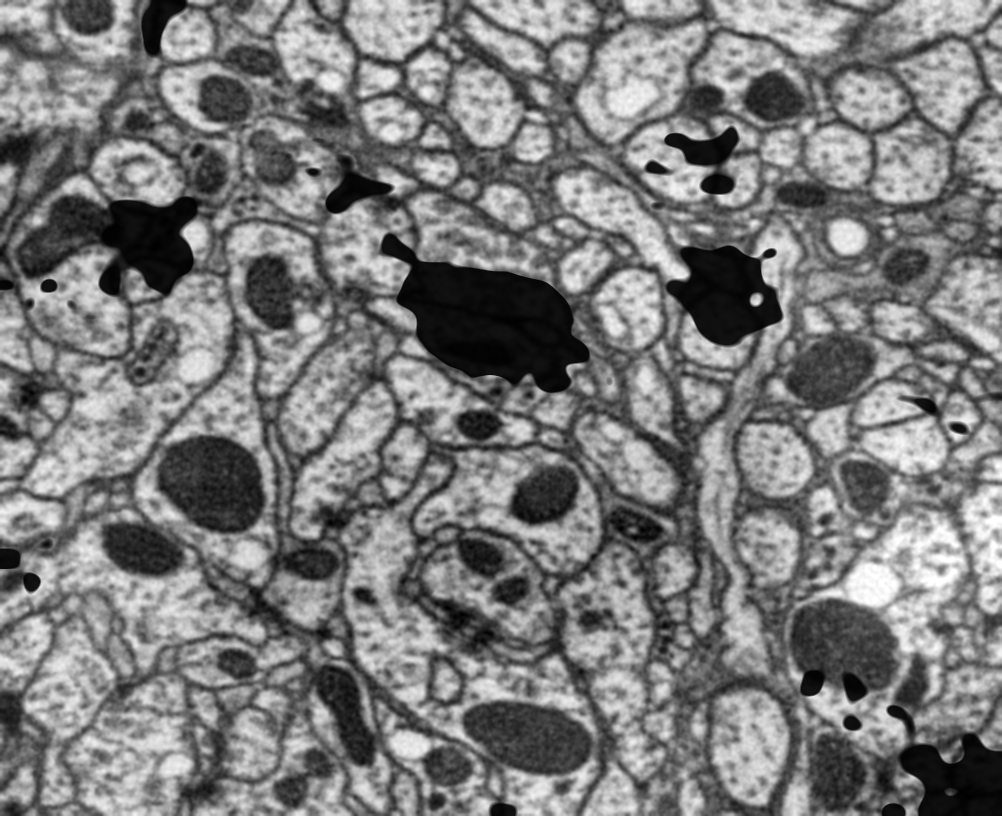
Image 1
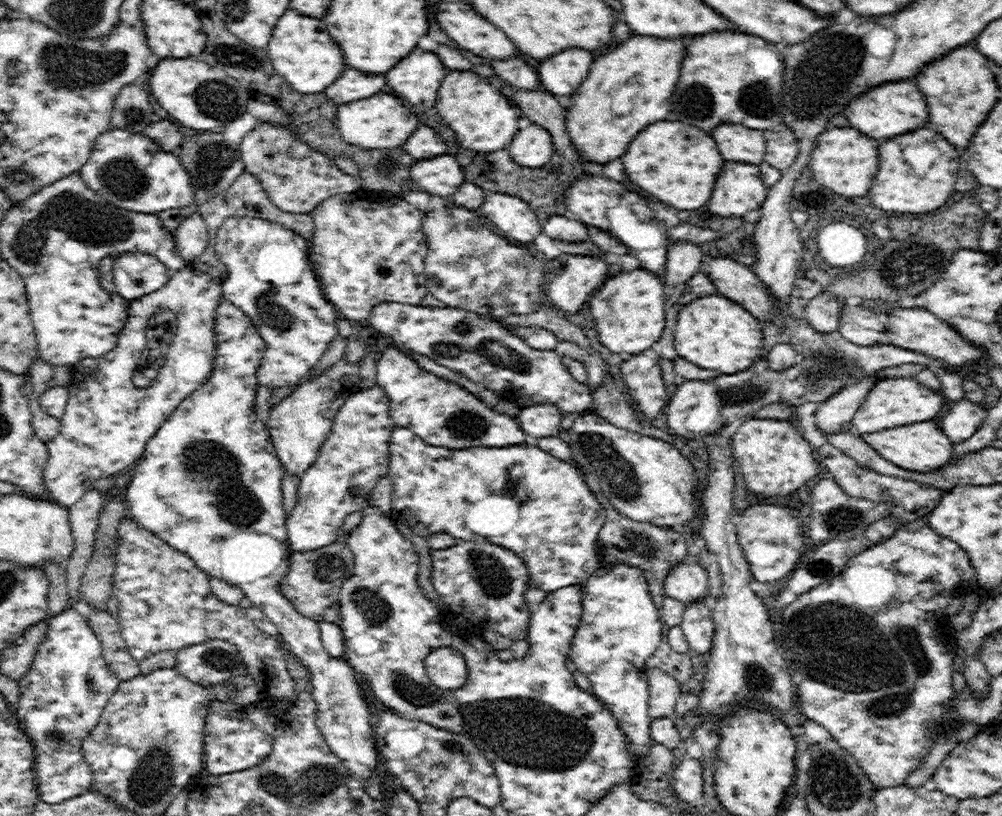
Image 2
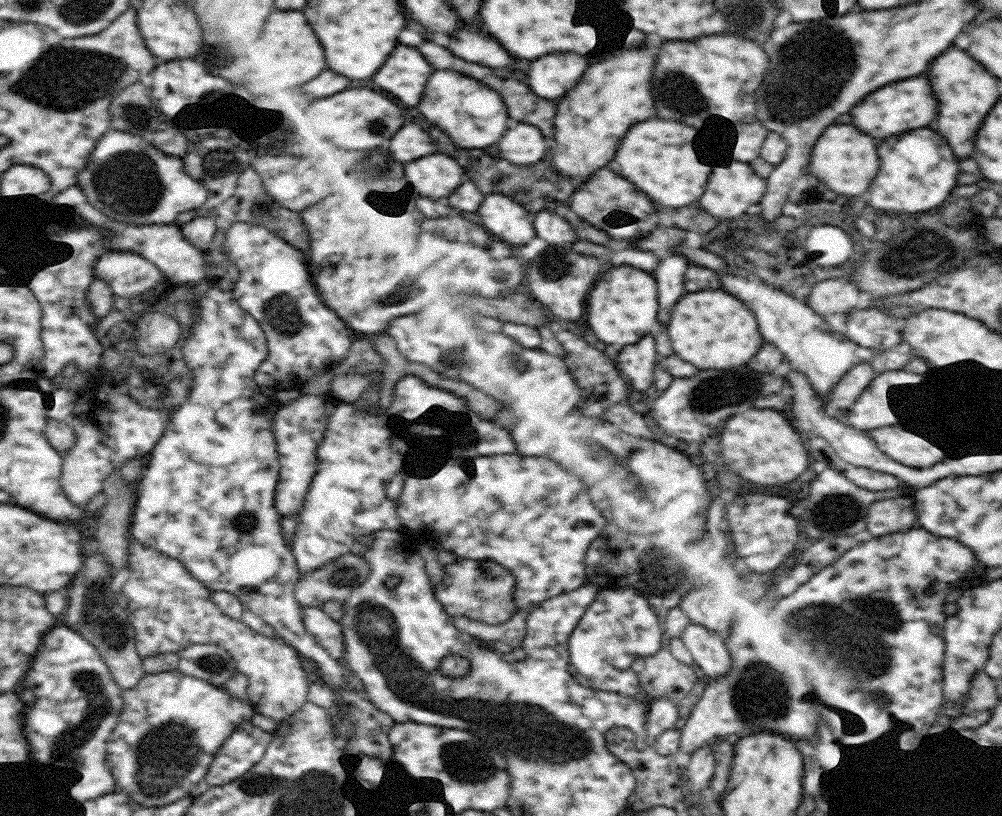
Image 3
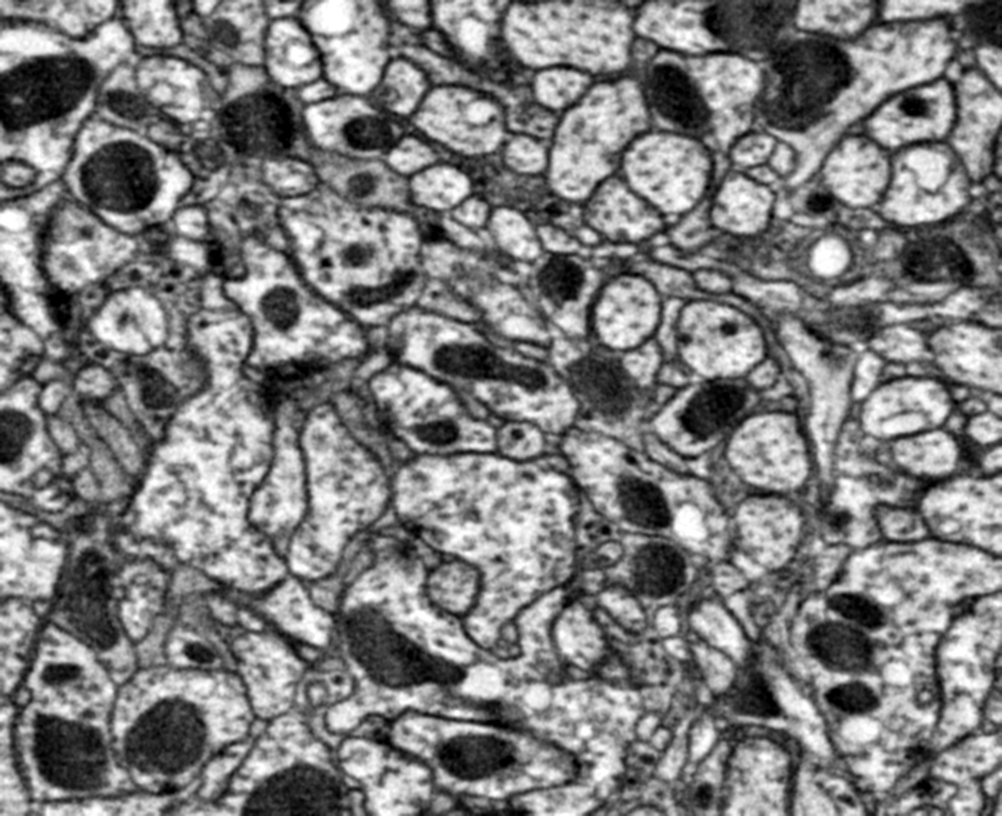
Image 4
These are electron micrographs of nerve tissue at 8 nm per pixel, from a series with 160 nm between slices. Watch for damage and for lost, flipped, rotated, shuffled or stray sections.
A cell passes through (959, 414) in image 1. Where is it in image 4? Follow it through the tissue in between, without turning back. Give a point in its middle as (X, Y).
(988, 429)

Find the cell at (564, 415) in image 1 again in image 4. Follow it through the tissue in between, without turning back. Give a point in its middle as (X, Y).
(520, 441)

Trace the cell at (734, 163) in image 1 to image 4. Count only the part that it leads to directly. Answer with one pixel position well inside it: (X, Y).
(742, 207)

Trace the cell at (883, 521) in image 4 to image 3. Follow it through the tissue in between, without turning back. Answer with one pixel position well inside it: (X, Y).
(892, 515)

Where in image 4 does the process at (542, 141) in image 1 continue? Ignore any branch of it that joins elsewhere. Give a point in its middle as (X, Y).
(524, 154)

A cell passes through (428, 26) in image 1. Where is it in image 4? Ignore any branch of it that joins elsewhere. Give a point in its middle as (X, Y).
(345, 14)

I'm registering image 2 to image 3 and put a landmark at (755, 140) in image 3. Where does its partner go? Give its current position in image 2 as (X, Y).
(761, 147)

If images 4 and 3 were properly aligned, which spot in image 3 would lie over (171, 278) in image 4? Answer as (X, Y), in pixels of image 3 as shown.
(177, 285)

